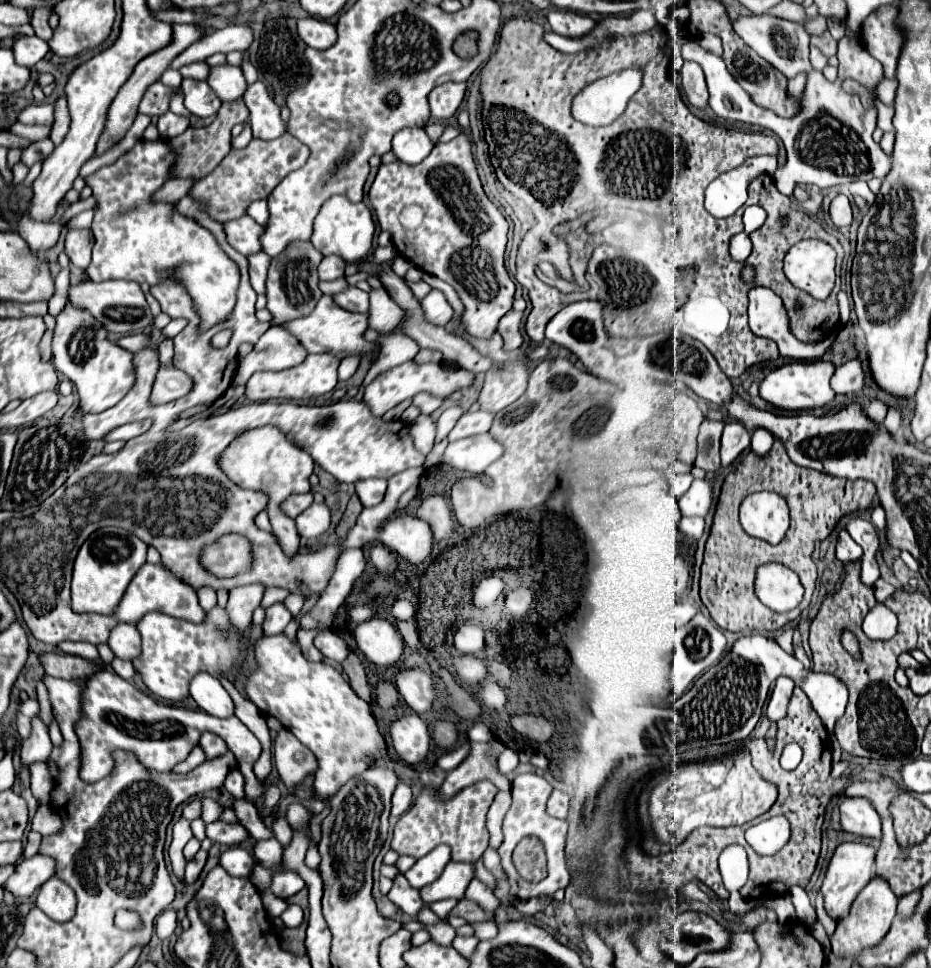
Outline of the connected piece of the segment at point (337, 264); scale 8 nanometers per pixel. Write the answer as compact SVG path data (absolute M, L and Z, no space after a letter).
M324 257L322 263L318 265L318 277L320 281L332 281L332 279L338 279L338 277L344 277L344 261L342 257Z

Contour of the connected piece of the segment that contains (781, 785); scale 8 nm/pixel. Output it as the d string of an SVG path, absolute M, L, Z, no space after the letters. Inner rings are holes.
M795 686L790 705L788 705L788 715L782 721L778 721L778 741L776 741L774 753L768 749L764 739L752 739L746 745L746 749L752 755L752 765L756 771L766 781L770 781L778 787L776 803L762 817L766 819L772 815L786 815L792 825L792 837L790 837L790 843L774 855L768 855L768 857L750 855L750 879L742 887L744 899L758 899L760 895L766 895L766 893L770 893L774 897L786 895L790 891L790 887L794 887L794 885L798 885L798 887L808 885L808 881L814 873L818 855L820 855L820 839L822 839L820 827L822 827L822 819L824 819L824 809L826 809L830 797L842 793L848 783L848 779L830 777L832 753L830 743L824 743L826 739L828 739L828 733L822 727L818 713L814 711L806 693L800 687ZM788 743L798 743L804 751L804 757L794 771L784 771L780 767L780 755ZM768 759L770 759L770 763L766 763Z

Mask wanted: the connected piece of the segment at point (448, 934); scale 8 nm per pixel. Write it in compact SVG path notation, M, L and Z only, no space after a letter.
M440 921L436 925L424 925L424 931L430 933L430 939L440 943L440 945L450 945L452 939L456 937L456 931L448 921Z

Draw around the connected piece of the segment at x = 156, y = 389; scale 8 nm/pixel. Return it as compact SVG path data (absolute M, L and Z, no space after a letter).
M164 339L158 347L158 359L160 359L160 369L156 373L154 385L152 385L152 393L150 393L150 403L152 405L162 405L162 403L170 403L182 395L186 395L190 391L190 383L192 379L172 367L172 357L174 357L174 349L172 349L172 339Z

